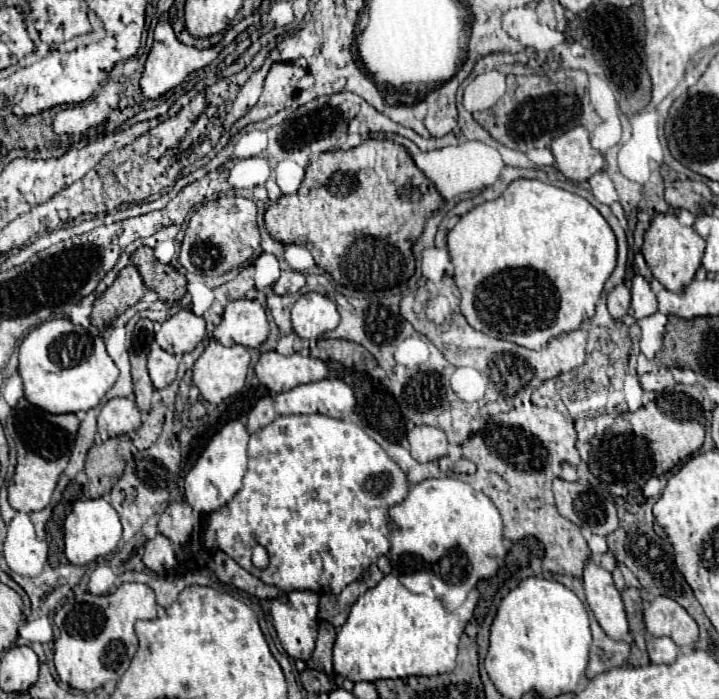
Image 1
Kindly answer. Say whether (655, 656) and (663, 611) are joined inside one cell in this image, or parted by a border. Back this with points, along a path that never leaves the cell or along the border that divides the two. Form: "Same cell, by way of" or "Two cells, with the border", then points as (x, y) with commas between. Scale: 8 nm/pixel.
Two cells, with the border (646, 636), (667, 636), (668, 638), (671, 638), (679, 646), (680, 650)

